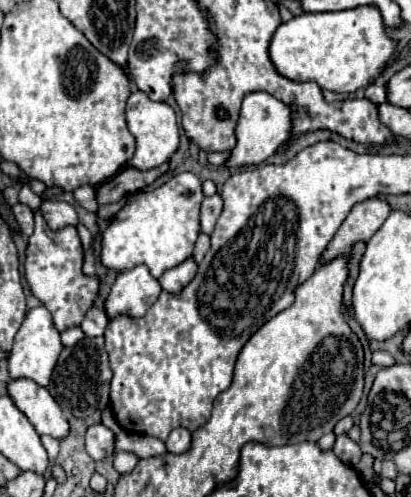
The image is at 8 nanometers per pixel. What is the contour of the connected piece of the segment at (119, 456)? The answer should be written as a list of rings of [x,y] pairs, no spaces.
[[[117,451],[117,453],[115,453],[115,469],[117,469],[121,475],[131,473],[137,463],[139,463],[139,457],[133,455],[133,453],[127,453],[127,451]]]

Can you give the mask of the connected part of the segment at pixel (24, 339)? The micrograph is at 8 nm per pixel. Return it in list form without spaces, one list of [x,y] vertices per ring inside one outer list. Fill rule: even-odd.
[[[43,305],[31,309],[25,315],[23,325],[15,335],[15,343],[13,343],[11,357],[9,357],[9,377],[11,379],[31,379],[37,385],[47,387],[51,381],[51,373],[53,373],[55,361],[57,361],[61,349],[63,349],[63,345],[59,339],[59,331],[53,325],[51,313]]]

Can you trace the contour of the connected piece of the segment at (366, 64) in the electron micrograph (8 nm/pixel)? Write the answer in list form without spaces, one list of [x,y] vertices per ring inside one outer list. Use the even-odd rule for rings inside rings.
[[[373,5],[339,11],[339,13],[303,13],[293,17],[287,23],[281,23],[271,37],[269,43],[269,59],[279,75],[291,81],[313,81],[321,89],[329,89],[335,93],[351,93],[361,87],[367,87],[375,77],[381,75],[383,65],[395,51],[395,41],[391,41],[385,33],[383,19]]]

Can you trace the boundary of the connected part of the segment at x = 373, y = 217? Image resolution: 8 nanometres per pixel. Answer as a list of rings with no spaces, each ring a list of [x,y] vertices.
[[[371,197],[357,203],[347,215],[347,219],[343,221],[343,225],[339,227],[339,231],[335,233],[321,261],[331,261],[343,255],[357,241],[367,243],[373,237],[373,233],[377,233],[377,229],[385,223],[389,213],[391,213],[389,203],[379,197]]]

